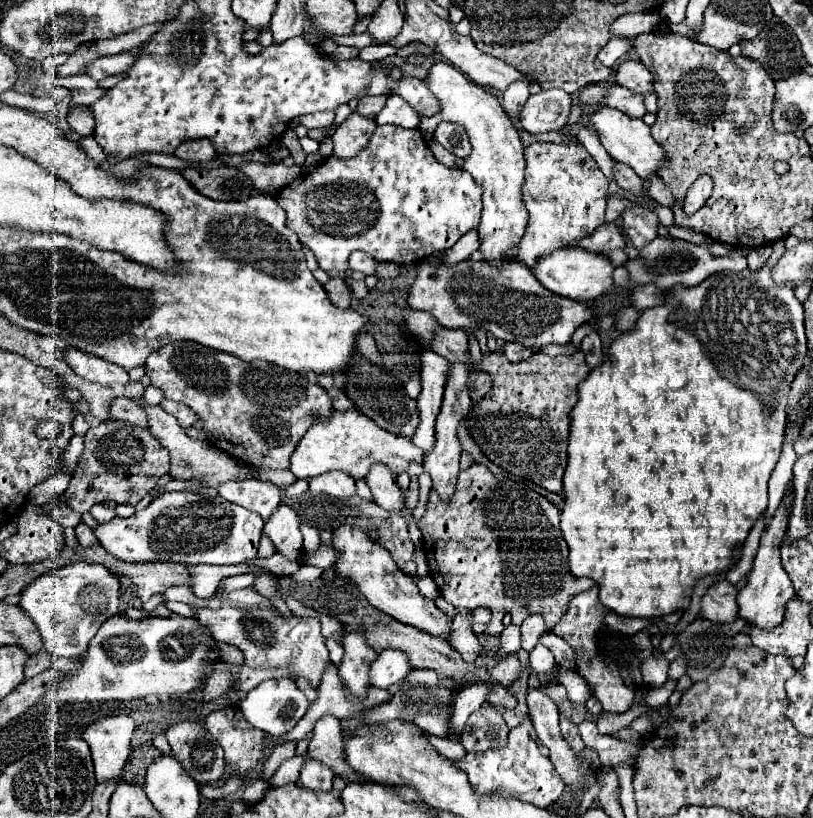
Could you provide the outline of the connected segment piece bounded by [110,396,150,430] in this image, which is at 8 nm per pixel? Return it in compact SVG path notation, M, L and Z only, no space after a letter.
M124 396L114 398L114 402L110 404L110 414L114 414L116 420L126 420L136 428L144 428L144 430L150 428L146 410L140 404L136 404L134 400L128 400Z

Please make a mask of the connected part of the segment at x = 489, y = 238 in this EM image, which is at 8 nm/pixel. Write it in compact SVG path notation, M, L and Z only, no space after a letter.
M436 62L422 82L440 102L438 114L420 116L422 134L432 134L440 122L456 122L468 130L472 154L464 160L464 170L470 172L484 188L484 210L482 222L478 226L478 232L482 232L480 252L484 254L486 262L498 266L504 262L504 252L522 240L528 222L528 210L522 202L526 160L518 128L514 128L510 116L504 112L500 100L494 94L468 80L460 70L446 62Z

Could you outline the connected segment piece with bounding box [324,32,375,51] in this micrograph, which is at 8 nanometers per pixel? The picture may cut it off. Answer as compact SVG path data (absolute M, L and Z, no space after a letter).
M368 32L361 34L352 33L347 36L325 35L325 38L334 40L338 45L345 45L357 48L359 51L363 48L375 44Z

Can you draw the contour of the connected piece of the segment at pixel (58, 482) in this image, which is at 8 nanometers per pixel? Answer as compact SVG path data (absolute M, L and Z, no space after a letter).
M57 472L56 478L50 478L44 480L40 484L36 484L32 490L30 490L30 502L36 504L36 506L42 506L42 502L46 502L46 498L54 498L58 494L64 494L66 488L68 488L68 480L70 476L64 474L64 472Z

